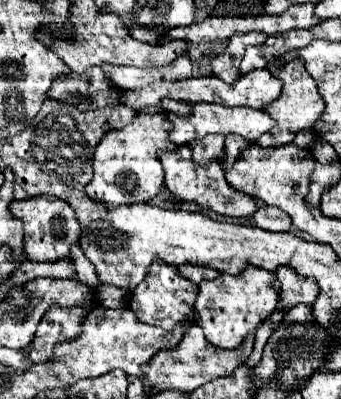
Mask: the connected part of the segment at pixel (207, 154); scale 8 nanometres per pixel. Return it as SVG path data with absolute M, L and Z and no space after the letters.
M206 135L202 139L194 139L190 143L194 161L206 163L212 159L220 159L224 155L224 139L224 135Z

